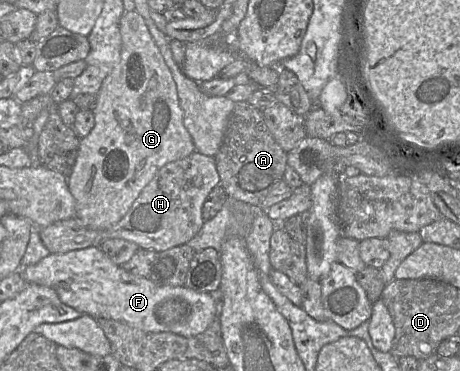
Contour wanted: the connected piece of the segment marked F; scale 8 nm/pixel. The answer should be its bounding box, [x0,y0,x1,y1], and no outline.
[18,246,219,337]

